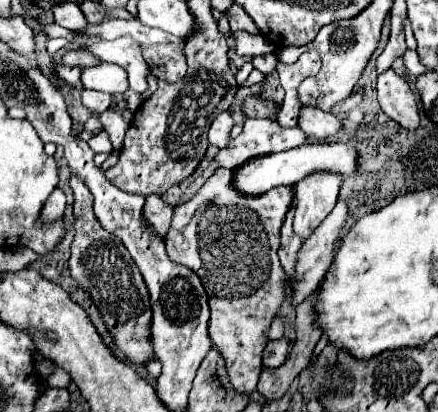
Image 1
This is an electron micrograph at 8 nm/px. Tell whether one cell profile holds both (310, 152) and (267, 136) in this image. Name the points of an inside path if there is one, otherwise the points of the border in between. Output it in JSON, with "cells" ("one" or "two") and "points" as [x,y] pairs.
{"cells":"two","points":[[236,170],[243,163],[249,161],[249,159],[286,151],[304,145],[309,141]]}

